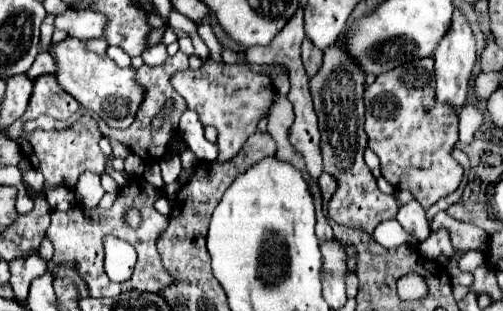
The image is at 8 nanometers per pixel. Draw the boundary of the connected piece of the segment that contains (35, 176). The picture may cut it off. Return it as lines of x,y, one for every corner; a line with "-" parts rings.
37,169
25,171
25,173
23,173
23,179
25,179
31,187
35,187
35,189
43,189
43,185
45,185
45,179
43,179
41,171
37,171

